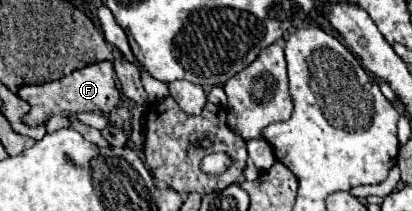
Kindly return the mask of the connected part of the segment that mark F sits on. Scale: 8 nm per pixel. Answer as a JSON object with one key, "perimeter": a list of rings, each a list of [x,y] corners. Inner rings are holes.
{"perimeter":[[[96,62],[96,64],[84,66],[82,70],[74,70],[70,76],[64,76],[56,82],[46,82],[38,86],[22,86],[18,90],[18,96],[32,106],[30,112],[22,118],[30,126],[46,122],[48,118],[60,112],[110,113],[120,101],[120,92],[114,82],[112,62]]]}

